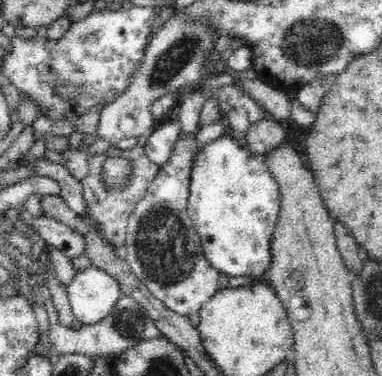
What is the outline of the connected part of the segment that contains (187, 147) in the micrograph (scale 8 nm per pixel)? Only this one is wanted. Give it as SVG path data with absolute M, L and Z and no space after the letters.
M180 132L172 156L147 186L144 198L130 214L125 246L131 271L165 307L190 316L217 293L219 272L205 257L201 239L187 213L191 168L196 154L194 133Z

